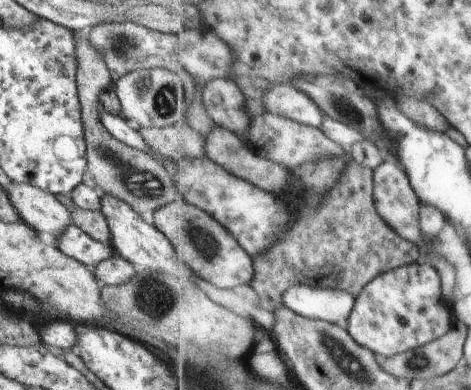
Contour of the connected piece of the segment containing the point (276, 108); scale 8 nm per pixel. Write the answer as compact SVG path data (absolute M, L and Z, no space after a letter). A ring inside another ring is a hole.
M290 83L270 84L264 97L264 103L270 113L279 113L279 115L289 117L293 121L319 127L319 129L323 125L325 114L315 103L315 99Z

